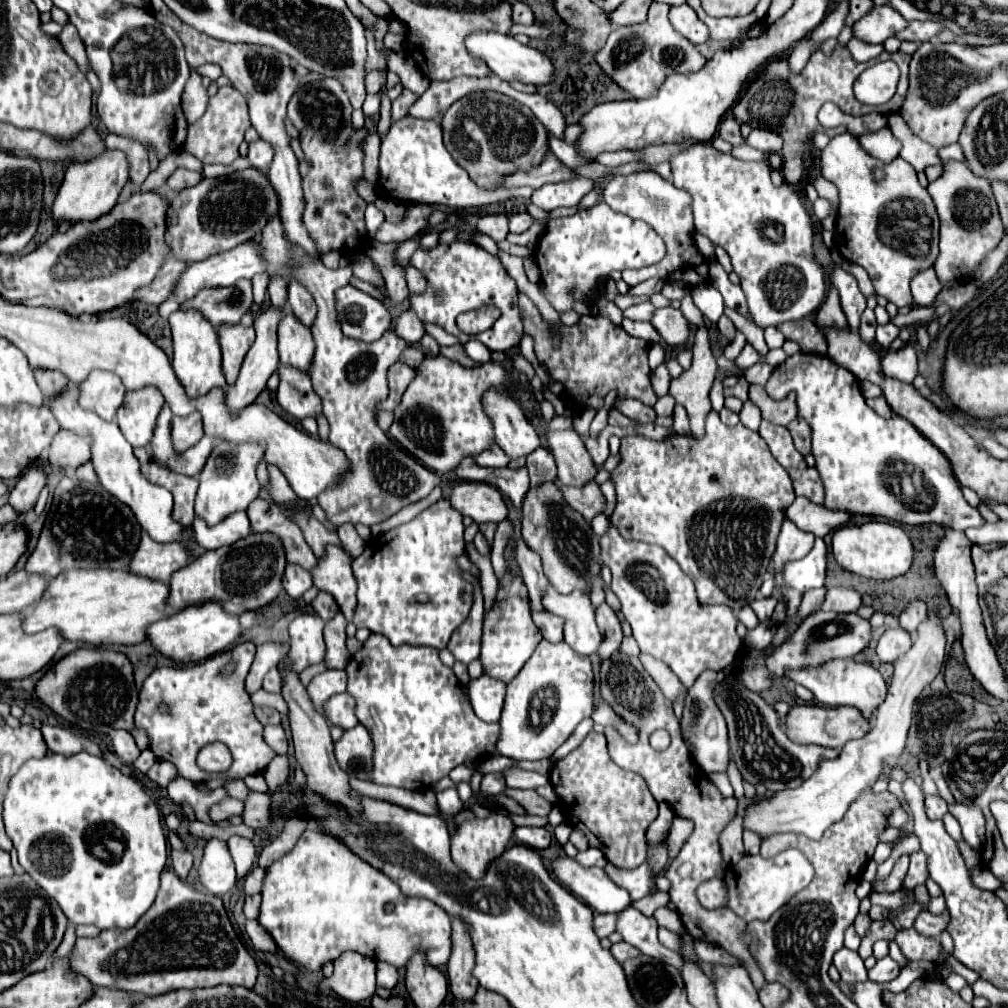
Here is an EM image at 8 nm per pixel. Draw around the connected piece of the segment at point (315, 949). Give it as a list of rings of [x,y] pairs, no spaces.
[[[307,830],[301,834],[301,838],[297,840],[295,848],[285,854],[283,858],[279,858],[277,862],[273,862],[269,868],[267,868],[267,878],[265,878],[265,884],[263,884],[263,902],[261,902],[261,916],[259,916],[259,924],[273,936],[277,948],[289,958],[293,960],[295,964],[299,964],[303,970],[307,972],[317,972],[321,970],[323,962],[327,960],[335,960],[341,952],[345,950],[353,950],[353,952],[359,952],[363,956],[369,956],[369,958],[377,958],[377,960],[385,960],[397,968],[405,966],[405,962],[413,956],[413,952],[419,952],[423,950],[429,958],[429,962],[433,966],[445,966],[445,962],[449,960],[449,954],[451,954],[451,918],[449,914],[445,914],[445,910],[441,910],[441,906],[437,906],[435,902],[431,900],[425,900],[425,898],[405,898],[399,890],[399,886],[385,874],[381,874],[381,870],[369,866],[369,862],[357,858],[347,846],[341,846],[341,842],[335,842],[335,838],[329,838],[329,834],[321,834],[321,830]]]

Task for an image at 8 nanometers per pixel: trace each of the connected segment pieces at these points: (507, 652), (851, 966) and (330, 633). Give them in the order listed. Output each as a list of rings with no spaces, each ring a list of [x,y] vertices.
[[[505,570],[505,574],[499,580],[495,604],[489,612],[485,612],[483,618],[485,620],[483,620],[483,640],[481,640],[481,662],[485,674],[489,674],[491,678],[499,678],[503,682],[511,682],[515,674],[531,658],[531,654],[535,652],[537,644],[543,638],[539,628],[531,622],[529,596],[521,576],[517,576],[511,570]]]
[[[841,948],[835,952],[833,956],[833,964],[841,974],[841,980],[845,984],[857,984],[857,982],[865,982],[867,980],[867,970],[863,960],[859,958],[859,954],[855,950],[847,950]]]
[[[341,612],[335,614],[335,618],[331,618],[325,628],[327,628],[327,664],[329,668],[343,668],[349,660],[349,652],[345,646],[345,616]]]

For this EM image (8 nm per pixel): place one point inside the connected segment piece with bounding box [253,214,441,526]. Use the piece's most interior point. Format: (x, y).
(350, 376)

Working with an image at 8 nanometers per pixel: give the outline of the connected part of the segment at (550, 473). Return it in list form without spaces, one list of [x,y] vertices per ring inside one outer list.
[[[539,446],[527,456],[527,470],[531,478],[531,486],[539,486],[543,482],[553,482],[557,478],[557,466],[553,454],[545,448]]]

